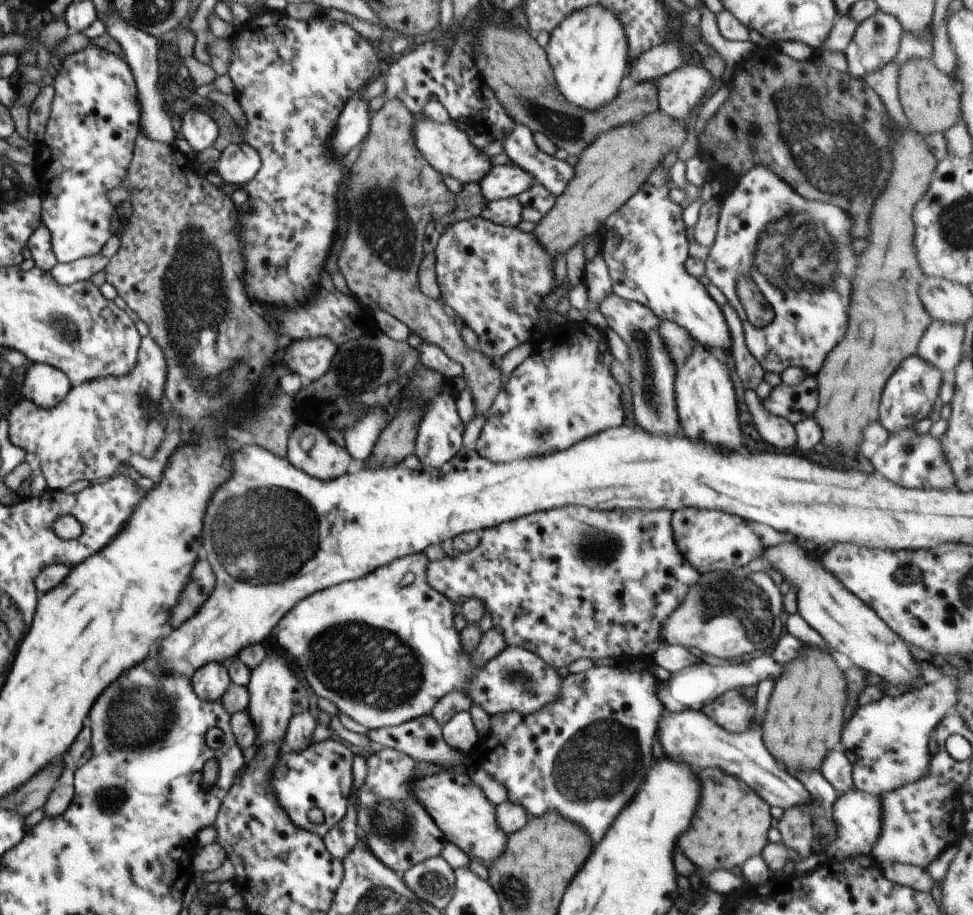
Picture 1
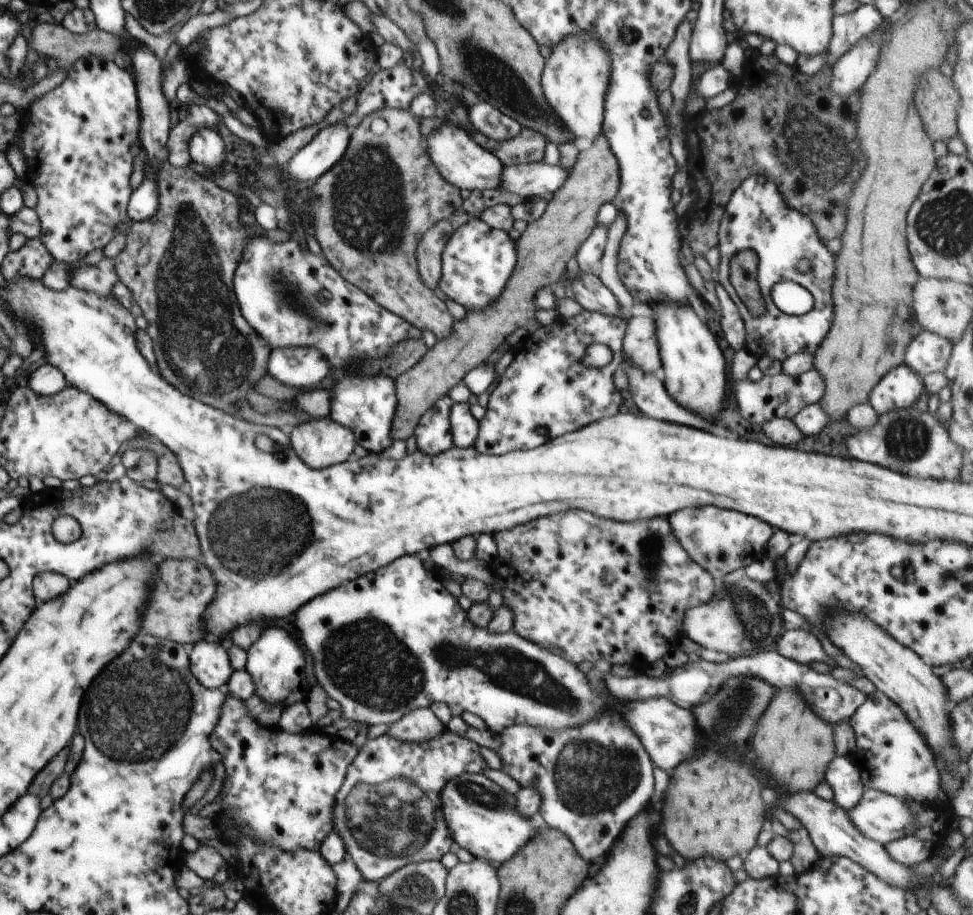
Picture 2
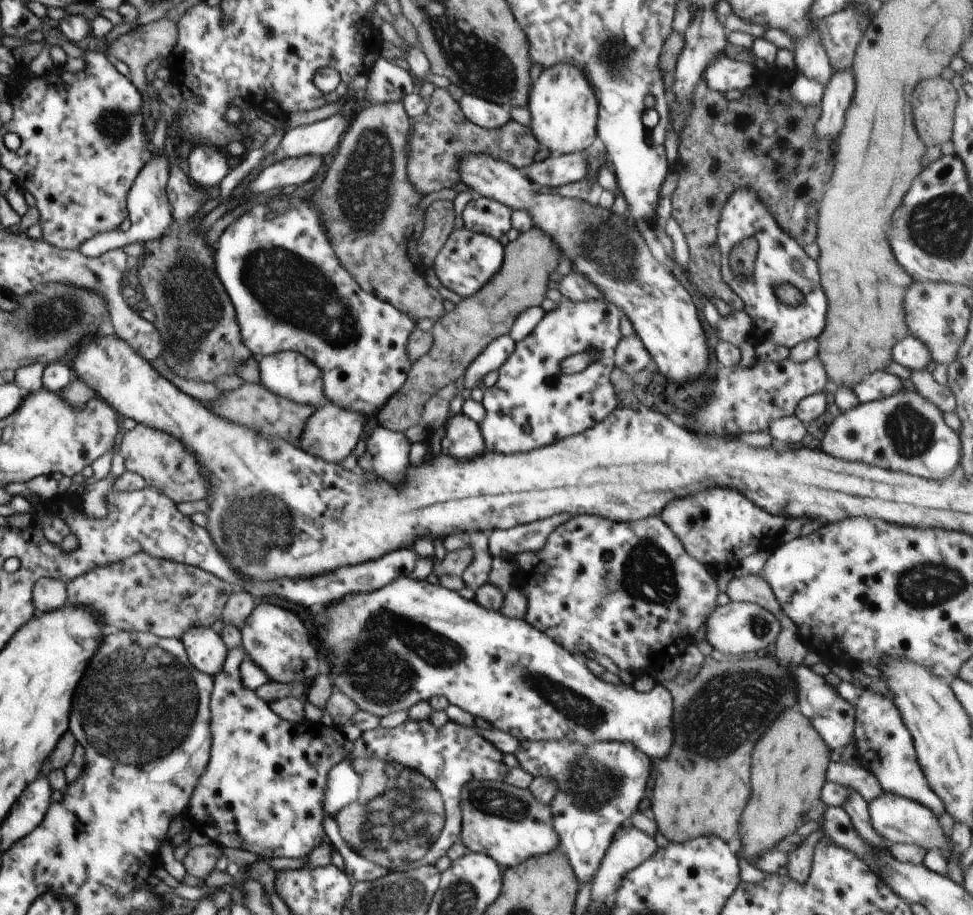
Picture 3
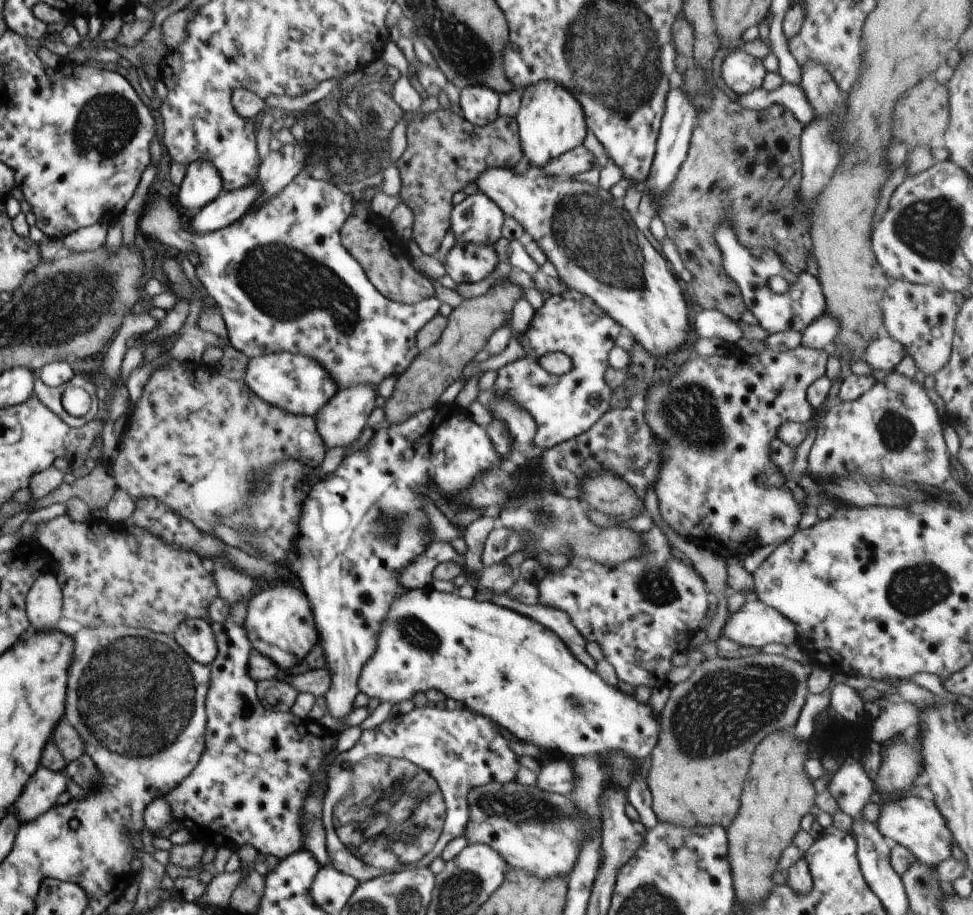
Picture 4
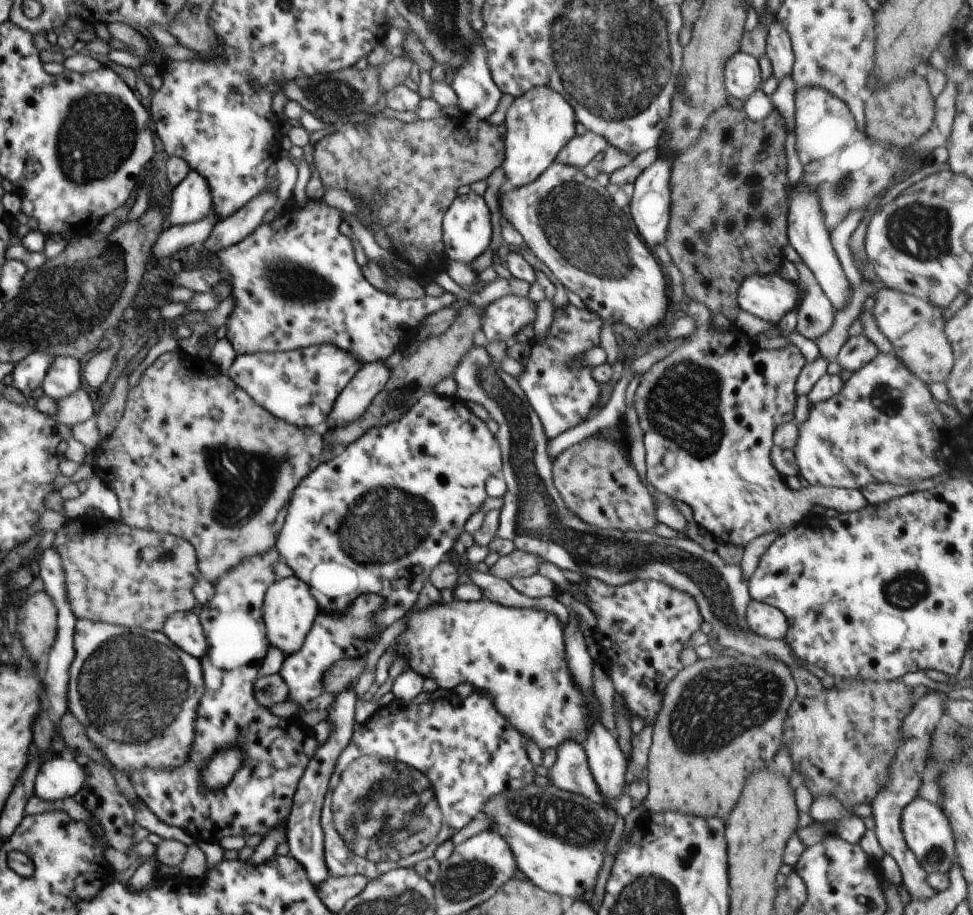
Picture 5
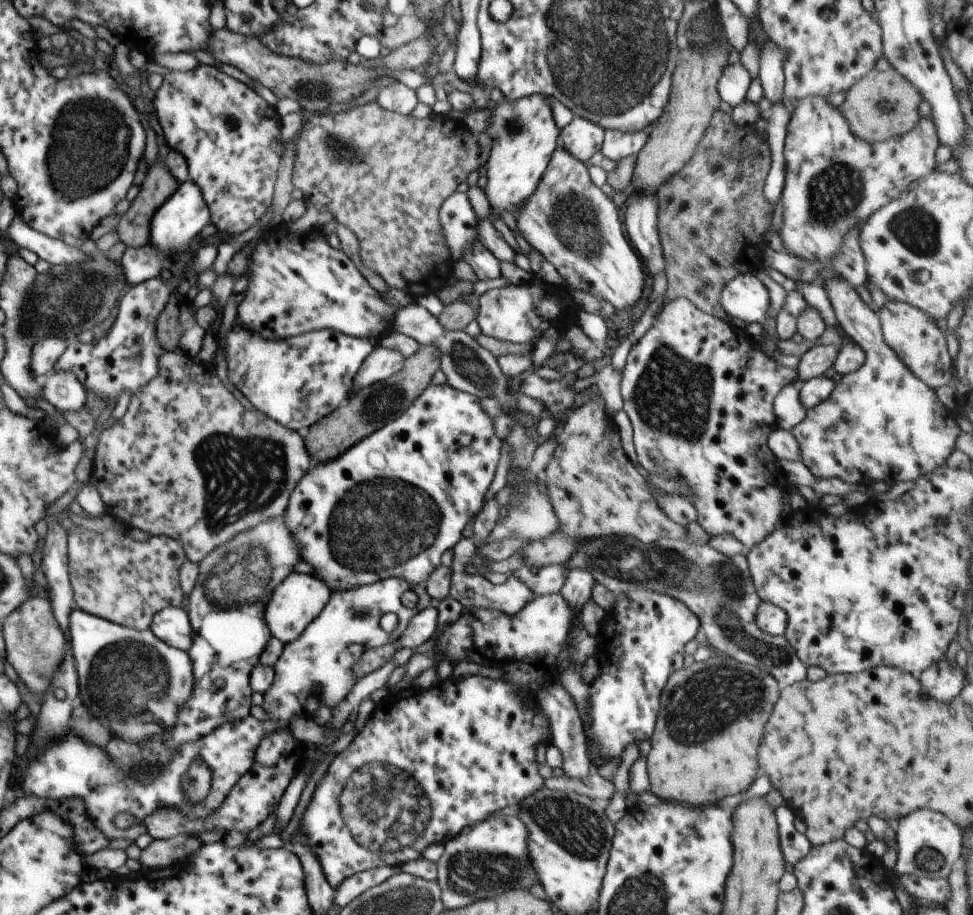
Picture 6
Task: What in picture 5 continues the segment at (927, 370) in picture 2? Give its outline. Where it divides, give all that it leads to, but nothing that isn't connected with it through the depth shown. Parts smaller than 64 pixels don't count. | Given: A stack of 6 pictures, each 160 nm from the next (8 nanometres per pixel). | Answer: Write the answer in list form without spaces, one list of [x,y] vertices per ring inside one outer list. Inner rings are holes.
[[[856,335],[848,338],[836,356],[836,362],[842,370],[854,373],[874,360],[879,350],[874,342],[864,335]]]

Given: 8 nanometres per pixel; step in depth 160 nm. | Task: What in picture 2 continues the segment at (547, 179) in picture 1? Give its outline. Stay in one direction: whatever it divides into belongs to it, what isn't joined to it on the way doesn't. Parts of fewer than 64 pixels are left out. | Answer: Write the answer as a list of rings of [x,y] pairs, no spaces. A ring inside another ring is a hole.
[[[481,100],[468,109],[468,116],[476,130],[495,141],[512,140],[522,130],[519,122]]]

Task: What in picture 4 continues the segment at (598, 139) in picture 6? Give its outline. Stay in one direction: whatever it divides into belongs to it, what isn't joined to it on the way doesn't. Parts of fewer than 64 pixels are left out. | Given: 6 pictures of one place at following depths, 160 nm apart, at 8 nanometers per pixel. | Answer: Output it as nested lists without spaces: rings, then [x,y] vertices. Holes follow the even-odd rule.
[[[582,144],[571,151],[565,152],[549,160],[542,168],[541,174],[547,177],[570,179],[576,174],[588,172],[592,168],[594,156]]]

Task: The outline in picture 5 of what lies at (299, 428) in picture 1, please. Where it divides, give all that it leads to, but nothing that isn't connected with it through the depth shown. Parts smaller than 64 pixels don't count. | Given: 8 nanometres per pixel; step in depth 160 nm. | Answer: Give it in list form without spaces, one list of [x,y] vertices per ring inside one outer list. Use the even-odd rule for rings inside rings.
[[[384,360],[362,365],[338,396],[325,427],[342,426],[358,420],[372,404],[374,396],[386,386],[390,374],[391,370]]]

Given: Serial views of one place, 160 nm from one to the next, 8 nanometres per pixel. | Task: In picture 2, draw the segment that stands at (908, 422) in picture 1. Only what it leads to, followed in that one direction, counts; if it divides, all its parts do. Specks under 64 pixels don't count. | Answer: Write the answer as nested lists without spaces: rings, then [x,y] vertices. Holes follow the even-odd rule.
[[[902,363],[890,370],[890,374],[882,378],[882,382],[878,382],[878,386],[870,394],[869,403],[879,415],[883,415],[916,406],[918,398],[925,391],[923,377],[917,376],[914,370]]]

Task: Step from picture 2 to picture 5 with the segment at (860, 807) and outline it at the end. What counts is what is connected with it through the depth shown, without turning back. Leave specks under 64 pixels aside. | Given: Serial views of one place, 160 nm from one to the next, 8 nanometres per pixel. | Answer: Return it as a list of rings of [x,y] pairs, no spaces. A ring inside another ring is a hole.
[[[921,797],[912,800],[902,812],[901,830],[906,845],[924,872],[949,874],[956,862],[956,846],[952,826],[940,805],[934,805]]]

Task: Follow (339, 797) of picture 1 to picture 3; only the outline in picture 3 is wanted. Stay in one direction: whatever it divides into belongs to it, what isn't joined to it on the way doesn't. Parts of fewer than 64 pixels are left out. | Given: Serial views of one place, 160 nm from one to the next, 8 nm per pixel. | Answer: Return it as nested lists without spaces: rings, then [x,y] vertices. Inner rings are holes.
[[[242,647],[232,650],[228,649],[228,656],[226,657],[221,672],[215,674],[213,678],[213,691],[209,704],[211,710],[210,760],[203,775],[198,779],[198,784],[192,793],[190,804],[185,815],[190,817],[190,822],[192,822],[194,830],[206,834],[206,836],[216,845],[241,848],[242,850],[248,850],[248,852],[254,852],[257,856],[263,856],[265,859],[308,857],[317,846],[320,846],[324,842],[323,839],[328,837],[325,833],[325,827],[323,826],[325,814],[324,809],[322,809],[322,801],[326,794],[329,774],[332,772],[330,769],[334,764],[338,764],[338,762],[347,759],[349,754],[353,751],[355,744],[335,725],[327,727],[321,723],[321,721],[311,722],[306,718],[302,719],[300,722],[293,723],[280,718],[270,708],[267,702],[262,701],[255,695],[255,691],[247,689],[242,684],[239,668],[244,658],[246,658],[246,652],[244,652]]]

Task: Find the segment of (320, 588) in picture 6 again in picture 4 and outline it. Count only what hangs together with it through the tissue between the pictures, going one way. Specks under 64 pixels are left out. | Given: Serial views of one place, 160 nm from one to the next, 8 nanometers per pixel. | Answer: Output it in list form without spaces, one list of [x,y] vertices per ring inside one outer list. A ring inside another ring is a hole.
[[[262,588],[248,604],[244,628],[248,632],[248,640],[252,642],[253,650],[270,658],[282,673],[300,662],[304,663],[304,658],[318,641],[318,630],[312,616],[314,614],[310,614],[308,602],[300,592],[292,588],[286,590]]]

